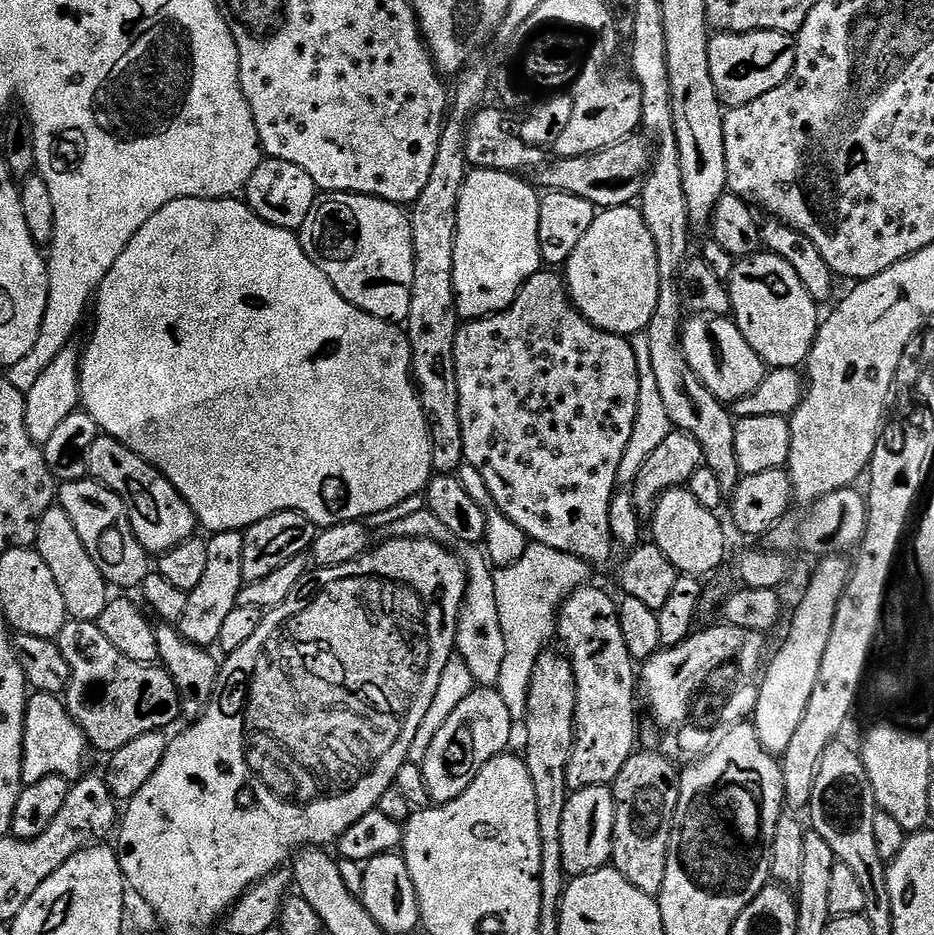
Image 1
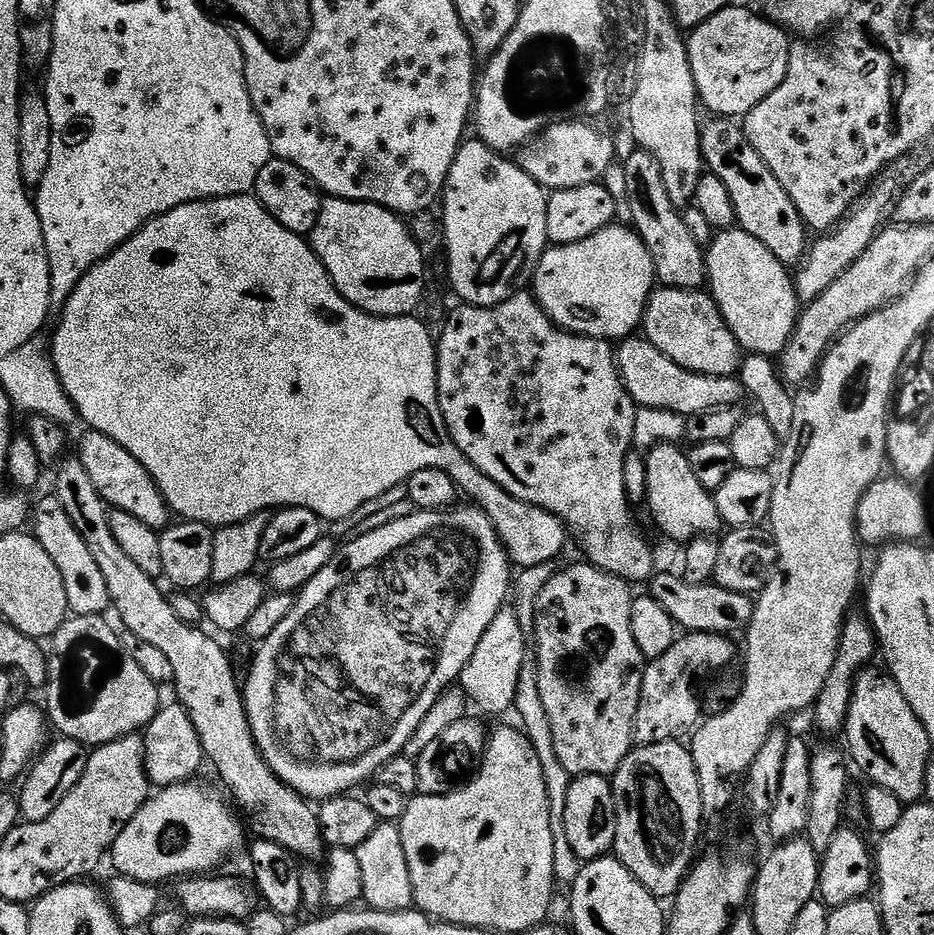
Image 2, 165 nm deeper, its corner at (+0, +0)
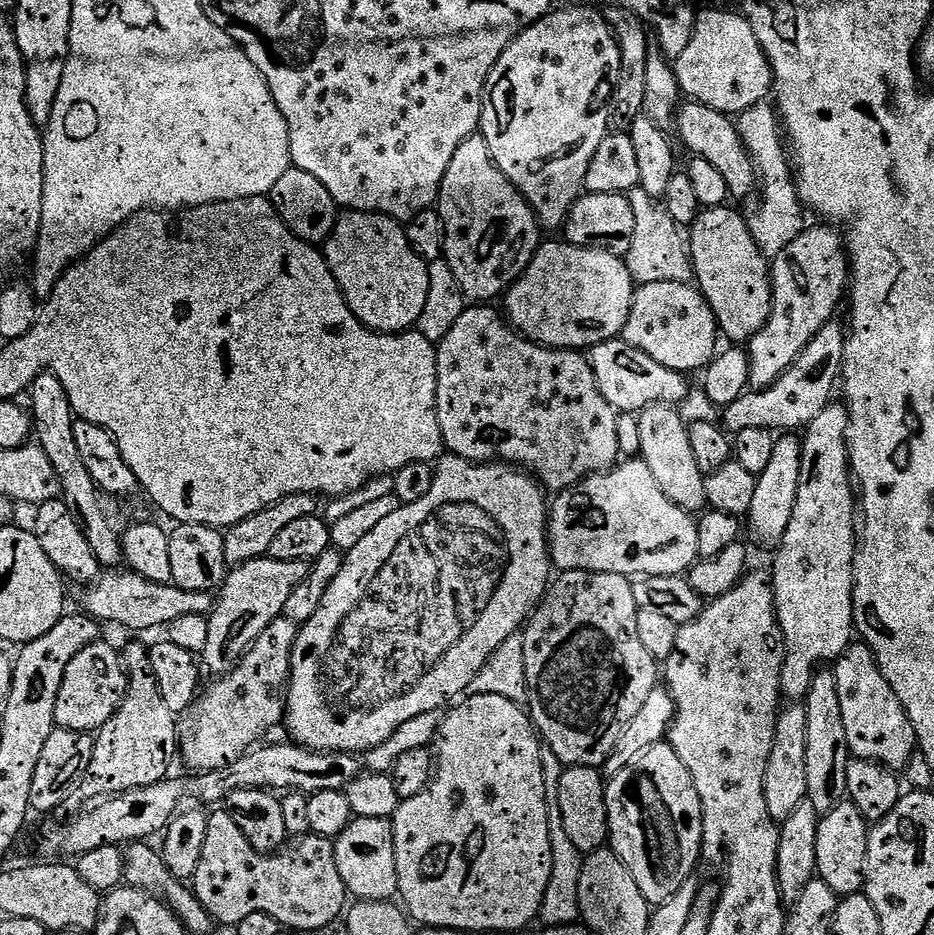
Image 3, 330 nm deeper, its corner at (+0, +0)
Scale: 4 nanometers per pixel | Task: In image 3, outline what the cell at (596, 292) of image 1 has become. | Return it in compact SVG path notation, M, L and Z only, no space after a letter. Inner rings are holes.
M541 243L528 268L506 293L511 327L549 348L588 350L603 340L615 340L630 318L634 281L627 263L607 248Z

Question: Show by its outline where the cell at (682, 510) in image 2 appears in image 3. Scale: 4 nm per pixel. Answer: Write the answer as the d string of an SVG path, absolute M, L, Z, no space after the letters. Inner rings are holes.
M647 404L638 415L638 438L640 439L639 455L650 466L654 478L668 498L687 512L699 513L705 507L704 478L706 473L698 466L694 449L690 446L689 425L680 417L679 407L665 404Z

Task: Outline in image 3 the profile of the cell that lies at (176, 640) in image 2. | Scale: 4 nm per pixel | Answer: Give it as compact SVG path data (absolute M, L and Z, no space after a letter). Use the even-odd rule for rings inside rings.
M45 370L38 374L38 378L34 378L30 389L31 396L30 415L34 421L34 436L40 448L46 450L56 470L56 476L60 479L62 499L79 520L86 534L86 542L90 542L90 550L94 550L94 558L98 558L101 569L115 569L124 558L124 551L120 545L121 533L118 528L116 532L111 518L104 513L104 508L100 505L102 493L90 478L90 470L86 470L86 462L82 462L82 454L78 454L78 442L74 442L77 417L66 394L66 386L55 373Z

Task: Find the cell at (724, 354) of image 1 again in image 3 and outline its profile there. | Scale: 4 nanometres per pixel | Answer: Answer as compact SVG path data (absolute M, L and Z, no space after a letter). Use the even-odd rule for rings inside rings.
M680 278L670 280L649 280L641 283L632 293L632 305L630 306L630 318L626 318L626 326L622 333L623 339L633 344L638 350L650 354L654 362L662 362L675 372L693 374L692 372L704 370L717 356L716 336L718 340L718 329L716 319L706 302L706 298L700 292L695 283L683 284Z

